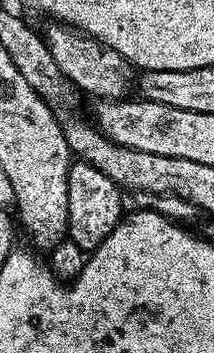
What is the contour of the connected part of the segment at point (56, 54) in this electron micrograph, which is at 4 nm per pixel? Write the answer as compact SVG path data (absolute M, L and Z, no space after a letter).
M49 23L43 29L45 43L51 51L55 63L59 63L59 71L71 79L71 83L82 94L90 93L93 99L121 99L135 81L135 69L119 51L109 49L96 37L90 37L72 25L64 23Z

